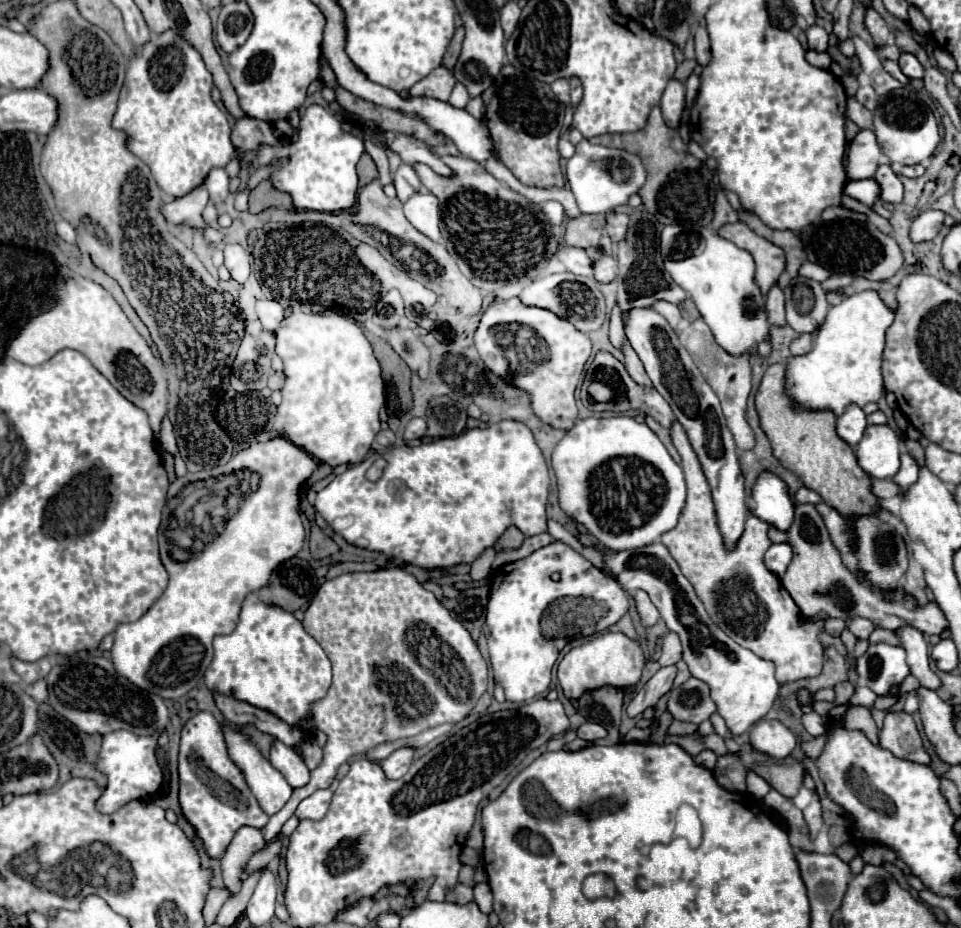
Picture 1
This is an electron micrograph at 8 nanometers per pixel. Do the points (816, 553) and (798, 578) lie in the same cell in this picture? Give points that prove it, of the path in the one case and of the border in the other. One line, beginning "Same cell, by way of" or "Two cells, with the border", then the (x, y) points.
Same cell, by way of (810, 568)

